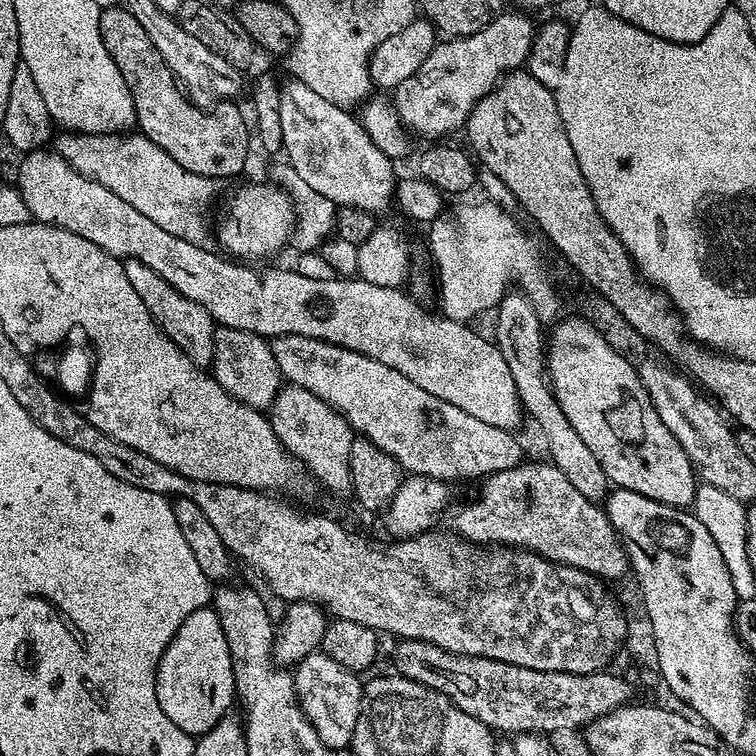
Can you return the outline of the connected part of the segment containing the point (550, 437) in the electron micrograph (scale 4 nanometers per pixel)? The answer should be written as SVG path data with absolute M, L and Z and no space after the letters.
M509 290L500 299L495 309L496 336L494 343L499 348L502 358L506 358L506 366L510 366L510 374L514 378L514 386L518 390L523 411L532 415L534 423L540 427L544 440L548 443L551 463L555 464L567 480L573 484L574 490L580 491L582 498L603 501L610 491L610 481L606 470L594 458L593 452L586 447L586 442L578 438L578 430L566 422L566 414L562 414L562 406L558 406L556 396L550 387L546 375L546 332L540 329L540 316L536 308L523 291Z

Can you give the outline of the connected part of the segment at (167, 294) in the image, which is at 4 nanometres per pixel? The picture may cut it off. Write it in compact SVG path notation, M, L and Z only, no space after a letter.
M125 260L123 265L126 270L126 278L130 278L130 286L134 286L138 298L142 298L142 303L146 305L146 310L150 310L157 326L168 335L170 342L179 346L182 354L186 354L186 358L190 358L190 362L194 362L199 368L207 369L211 365L212 359L216 357L214 338L218 325L212 316L206 310L202 310L202 306L198 306L198 302L178 294L178 290L174 290L174 286L170 286L170 282L166 282L166 278L154 274L154 270L150 270L150 266L137 260Z

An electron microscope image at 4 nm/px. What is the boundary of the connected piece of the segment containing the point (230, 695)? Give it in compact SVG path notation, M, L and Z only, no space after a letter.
M210 606L194 610L182 626L174 634L174 638L162 654L156 671L156 693L158 694L158 706L162 706L162 714L178 726L186 735L199 738L209 732L222 717L229 715L228 708L237 699L236 683L234 682L234 670L230 658L230 646L226 646L226 634L222 634L222 626L218 622L218 614Z

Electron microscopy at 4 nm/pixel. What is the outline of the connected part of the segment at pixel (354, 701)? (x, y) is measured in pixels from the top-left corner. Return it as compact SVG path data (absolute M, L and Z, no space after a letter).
M323 650L311 652L295 665L296 698L300 709L314 726L322 742L331 748L347 749L352 742L354 726L360 717L360 706L364 702L364 684L357 673L334 662Z

